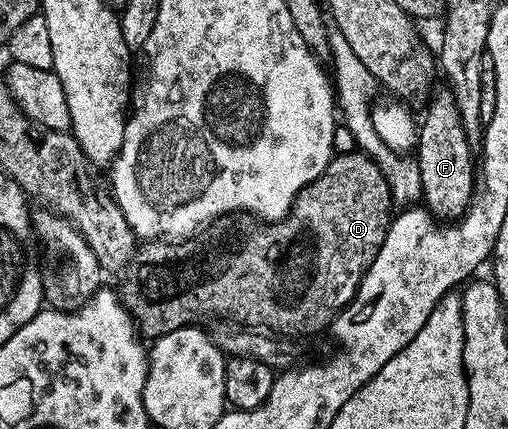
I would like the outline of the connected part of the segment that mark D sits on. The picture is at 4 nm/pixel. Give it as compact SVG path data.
M359 150L335 154L330 160L328 169L316 181L309 183L294 199L290 211L282 219L277 221L259 221L249 214L242 213L237 217L226 217L213 228L211 235L206 235L203 239L199 237L190 237L185 241L146 241L141 244L134 252L134 258L131 259L129 267L125 268L121 276L122 287L120 286L120 298L122 304L126 306L126 312L132 316L135 324L147 340L158 339L164 333L172 333L172 329L189 327L197 324L198 319L205 321L229 321L231 323L240 323L244 327L251 329L265 329L278 337L294 337L290 335L314 335L317 331L322 331L333 324L343 307L350 304L350 299L356 293L360 285L362 276L372 265L380 245L384 245L386 230L390 228L392 218L392 200L390 196L390 187L388 181L376 165L376 161Z

